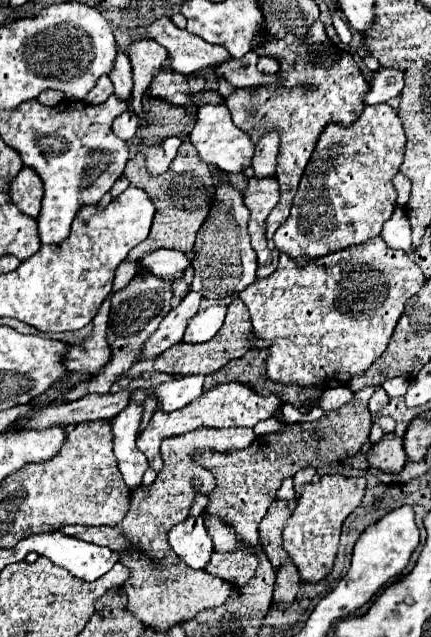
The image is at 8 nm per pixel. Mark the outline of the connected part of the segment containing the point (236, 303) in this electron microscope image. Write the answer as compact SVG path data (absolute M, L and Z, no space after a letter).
M235 298L229 304L229 312L227 312L227 320L223 322L223 328L217 332L215 338L211 338L209 342L203 344L187 344L187 342L179 342L175 346L171 346L167 352L163 352L163 356L155 358L155 370L157 372L165 372L165 374L173 374L173 376L187 376L187 374L213 374L219 368L223 368L229 360L241 358L247 350L251 350L251 340L255 340L255 332L251 326L251 318L249 318L249 310L243 304L241 298Z

